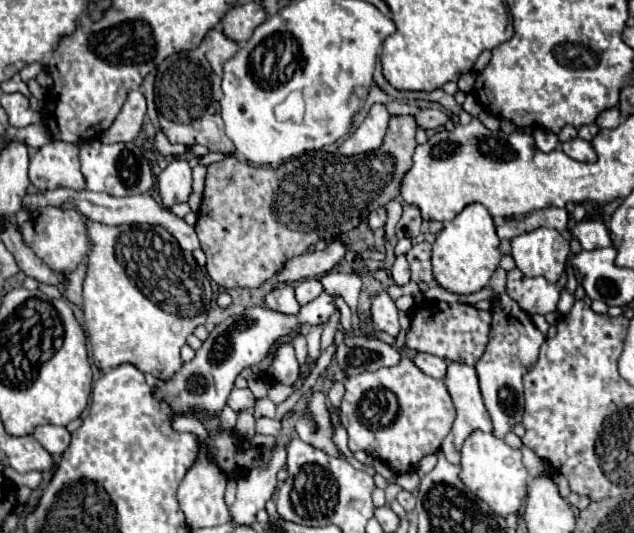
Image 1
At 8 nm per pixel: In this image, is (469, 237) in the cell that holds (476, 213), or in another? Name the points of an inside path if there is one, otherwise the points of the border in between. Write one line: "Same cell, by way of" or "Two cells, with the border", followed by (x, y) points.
Same cell, by way of (474, 226)

